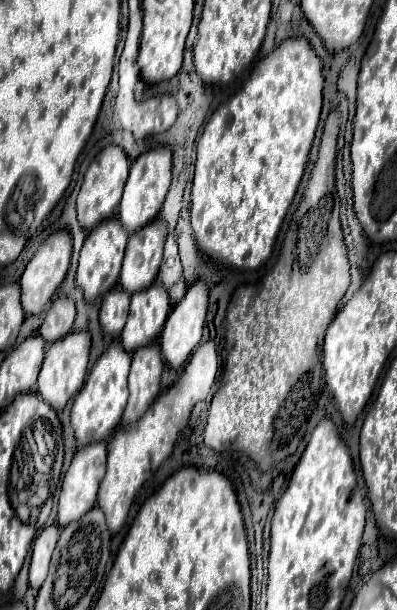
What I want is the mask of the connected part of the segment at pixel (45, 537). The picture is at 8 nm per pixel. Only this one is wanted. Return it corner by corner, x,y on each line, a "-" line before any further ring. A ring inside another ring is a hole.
56,524
46,526
38,534
38,538
34,540
32,558
30,558
30,586
34,590
38,590
42,586
42,582
46,580
48,564
50,564
50,556
56,546
56,540
58,540
58,526

